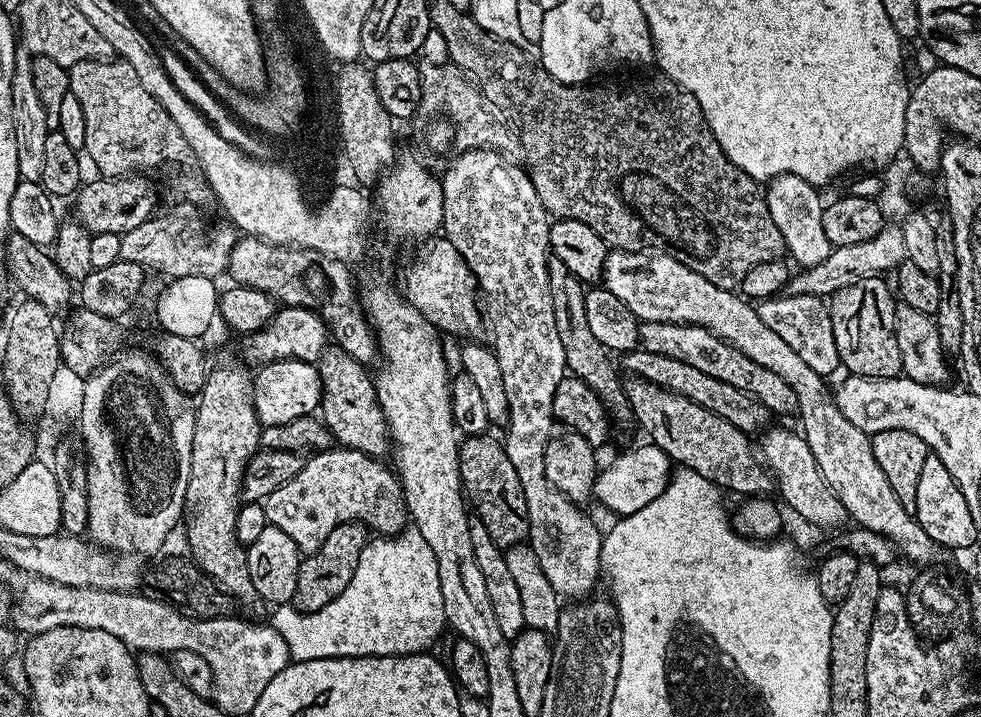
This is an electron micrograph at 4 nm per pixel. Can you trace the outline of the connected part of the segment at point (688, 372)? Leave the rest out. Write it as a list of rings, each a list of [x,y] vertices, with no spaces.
[[[637,350],[634,352],[623,353],[624,368],[635,379],[654,382],[674,394],[682,394],[690,398],[690,402],[698,402],[698,406],[706,406],[718,418],[726,418],[738,430],[749,434],[760,434],[769,427],[770,413],[767,406],[754,394],[746,394],[746,390],[738,390],[738,386],[730,386],[730,382],[718,382],[718,378],[710,378],[710,374],[702,374],[695,366],[690,366],[687,362],[682,362],[678,358],[666,358],[666,354],[654,354]]]

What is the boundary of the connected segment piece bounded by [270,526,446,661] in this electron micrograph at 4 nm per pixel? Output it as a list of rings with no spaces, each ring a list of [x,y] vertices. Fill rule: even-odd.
[[[415,526],[405,527],[391,538],[369,539],[358,558],[350,586],[346,586],[338,598],[322,606],[322,610],[302,613],[286,603],[275,605],[271,612],[270,626],[282,634],[282,642],[286,642],[293,661],[347,656],[415,656],[427,653],[440,631],[446,628],[442,586],[438,586],[438,562],[434,562],[434,550],[430,550],[426,538],[422,538]]]

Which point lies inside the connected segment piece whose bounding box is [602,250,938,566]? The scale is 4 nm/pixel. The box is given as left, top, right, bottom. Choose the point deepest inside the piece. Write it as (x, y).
(657, 288)

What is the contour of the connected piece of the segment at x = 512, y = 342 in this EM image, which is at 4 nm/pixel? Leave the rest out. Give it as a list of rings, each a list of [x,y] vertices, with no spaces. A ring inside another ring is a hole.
[[[484,147],[461,151],[458,156],[460,157],[442,172],[442,232],[468,263],[479,291],[485,292],[483,307],[486,309],[486,332],[488,336],[492,335],[490,347],[498,360],[498,370],[502,372],[502,386],[506,392],[506,427],[503,429],[505,432],[504,436],[502,435],[502,443],[506,450],[506,458],[510,458],[510,463],[514,465],[518,474],[518,482],[522,482],[522,494],[526,494],[527,543],[538,556],[542,574],[546,574],[546,582],[554,586],[556,595],[568,602],[580,602],[593,595],[592,587],[595,586],[596,579],[601,579],[600,555],[604,537],[602,528],[590,517],[584,516],[583,510],[580,509],[583,507],[562,495],[546,478],[544,455],[548,437],[554,431],[554,390],[558,390],[558,382],[564,380],[568,367],[562,338],[558,338],[554,302],[550,298],[550,217],[542,206],[542,198],[538,198],[538,190],[534,190],[527,171],[519,163],[511,164],[504,157],[507,155],[503,151]]]

